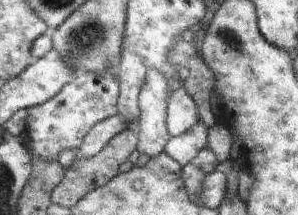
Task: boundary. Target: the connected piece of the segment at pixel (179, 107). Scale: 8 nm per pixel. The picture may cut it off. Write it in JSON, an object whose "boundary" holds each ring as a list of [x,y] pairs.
{"boundary":[[[184,87],[169,93],[167,103],[167,129],[171,136],[185,134],[199,123],[197,104]]]}

